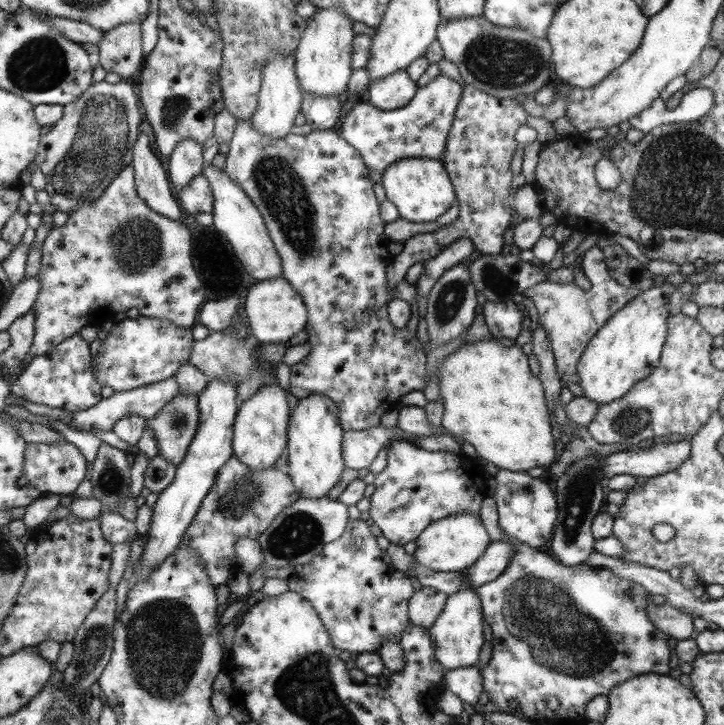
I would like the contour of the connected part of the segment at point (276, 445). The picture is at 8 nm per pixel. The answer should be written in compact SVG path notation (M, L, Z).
M276 382L260 388L239 406L233 422L233 456L250 470L274 467L276 460L286 450L286 430L289 430L290 417L286 392L278 388Z

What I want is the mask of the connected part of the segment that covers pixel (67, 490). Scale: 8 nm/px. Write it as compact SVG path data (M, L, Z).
M56 441L52 444L28 443L24 451L24 475L20 478L22 486L35 486L44 494L69 494L86 478L86 459L82 451L71 442Z

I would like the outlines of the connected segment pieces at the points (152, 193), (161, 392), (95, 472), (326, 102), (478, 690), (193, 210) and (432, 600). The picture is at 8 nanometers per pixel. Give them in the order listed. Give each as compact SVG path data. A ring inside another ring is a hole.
M144 130L134 147L134 162L131 165L136 169L138 196L160 216L181 222L182 210L178 210L180 204L172 196L169 174L162 168L150 143Z
M173 379L164 380L161 383L155 383L148 387L136 388L124 392L116 392L111 397L102 398L101 402L86 410L75 410L68 414L72 416L70 426L73 429L88 431L98 430L98 432L106 432L113 430L120 419L124 419L126 415L137 414L142 418L154 418L167 406L181 390L178 388L178 382Z
M102 442L92 462L90 481L93 486L92 497L102 503L102 508L115 508L116 513L126 520L136 520L136 498L131 497L129 491L130 462L123 450Z
M303 93L301 114L313 131L328 130L338 125L340 102L336 96L316 96Z
M478 664L468 668L445 671L443 682L445 688L456 694L463 703L471 705L478 703L478 697L484 690L483 678Z
M199 174L188 186L179 191L179 199L190 219L200 212L212 214L215 198L210 180L203 174Z
M422 588L409 600L409 619L416 626L423 626L425 630L433 625L440 616L448 596L433 588Z

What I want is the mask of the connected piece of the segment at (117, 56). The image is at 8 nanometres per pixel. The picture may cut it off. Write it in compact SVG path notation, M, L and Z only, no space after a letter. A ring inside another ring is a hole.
M130 21L107 31L98 46L98 60L106 72L120 74L123 80L136 78L145 57L142 51L142 22Z

